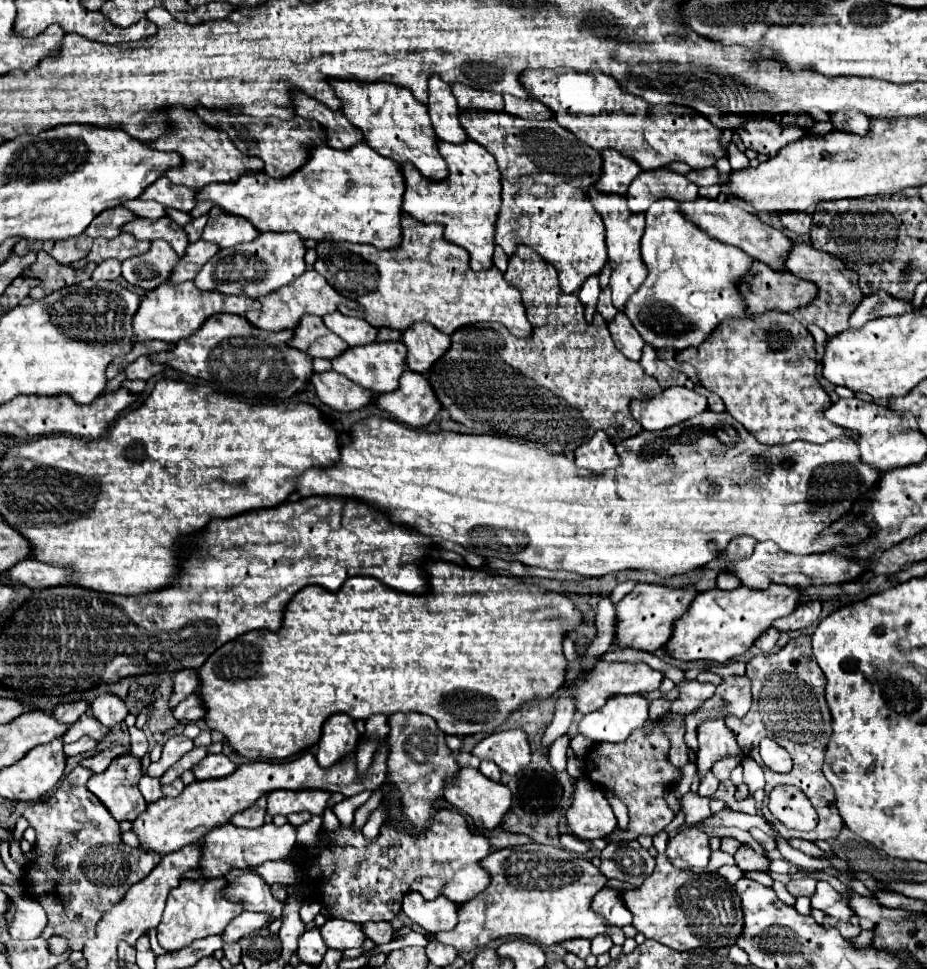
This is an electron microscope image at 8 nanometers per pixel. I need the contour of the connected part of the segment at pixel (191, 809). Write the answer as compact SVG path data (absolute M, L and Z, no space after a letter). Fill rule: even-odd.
M379 744L379 754L369 766L363 778L355 778L355 758L347 758L339 766L331 770L319 768L315 756L311 752L301 754L301 758L291 760L287 764L269 764L269 762L251 762L239 766L233 774L219 780L201 780L185 786L185 790L177 798L161 798L151 802L147 810L133 822L133 832L139 838L139 848L157 854L175 852L191 842L203 840L203 836L215 826L223 826L231 820L233 814L245 810L245 806L255 804L255 800L273 790L325 790L325 792L341 792L345 796L353 796L363 790L379 790L383 786L383 744Z

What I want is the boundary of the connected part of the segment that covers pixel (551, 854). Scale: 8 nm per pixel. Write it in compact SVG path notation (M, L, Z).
M523 844L495 850L483 858L479 866L489 874L489 886L479 896L459 906L459 922L453 930L425 934L427 942L473 952L505 936L523 936L533 944L551 946L567 938L591 940L597 934L609 934L613 944L623 945L624 933L619 928L609 928L605 920L589 908L593 896L605 886L607 878L581 854L569 854L545 844Z

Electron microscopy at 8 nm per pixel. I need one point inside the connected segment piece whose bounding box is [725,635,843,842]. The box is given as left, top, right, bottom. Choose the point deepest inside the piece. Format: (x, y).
(789, 703)

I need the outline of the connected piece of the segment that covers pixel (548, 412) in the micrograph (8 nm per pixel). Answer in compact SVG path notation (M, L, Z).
M517 246L515 256L509 258L509 268L505 272L505 280L517 286L523 298L523 306L527 310L527 318L533 324L533 332L529 338L515 338L501 324L487 322L479 326L463 326L451 334L449 350L431 366L425 374L431 388L435 390L437 400L449 412L451 420L461 422L475 434L487 432L505 432L507 422L511 422L511 432L519 430L519 424L529 424L531 438L537 440L531 444L543 444L549 450L575 450L583 442L589 442L597 430L603 430L611 442L621 442L627 436L635 436L643 430L629 412L629 402L635 398L651 398L661 394L661 386L653 376L647 376L639 362L631 362L623 358L615 344L611 342L611 334L607 330L607 322L601 314L593 316L593 322L585 322L583 304L577 294L565 294L557 280L557 270L551 268L533 248Z

